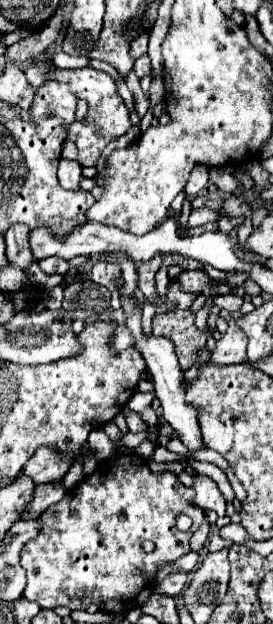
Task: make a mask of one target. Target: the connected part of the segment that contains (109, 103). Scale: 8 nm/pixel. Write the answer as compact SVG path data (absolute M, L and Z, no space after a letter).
M43 57L41 61L49 61L51 63L51 71L47 73L47 79L53 79L53 81L63 81L69 85L71 91L77 93L77 99L85 99L89 109L87 109L87 115L81 119L81 121L75 121L73 125L69 125L69 135L67 139L71 139L77 149L79 149L79 155L77 155L77 163L81 167L91 167L97 163L103 147L115 139L119 139L121 135L125 135L131 127L131 119L129 119L129 109L125 107L121 95L117 93L117 87L115 87L115 81L111 79L109 73L103 73L103 71L97 71L93 67L85 67L85 69L59 69L53 65L53 59L51 57Z

